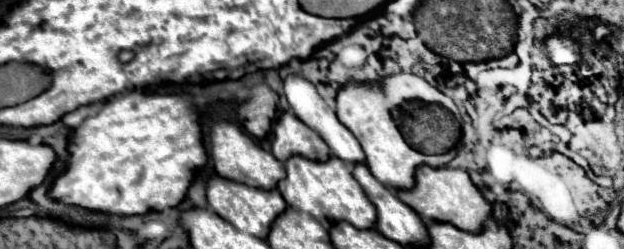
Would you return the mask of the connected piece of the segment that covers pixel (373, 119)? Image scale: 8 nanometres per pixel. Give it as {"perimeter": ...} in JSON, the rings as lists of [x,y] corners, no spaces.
{"perimeter":[[[347,82],[337,98],[335,98],[335,108],[337,108],[337,118],[353,132],[353,136],[359,140],[363,152],[365,152],[365,166],[371,170],[371,174],[385,186],[389,188],[403,188],[409,190],[415,180],[415,168],[421,164],[429,166],[445,166],[455,158],[455,150],[449,150],[439,156],[427,156],[417,150],[413,150],[401,136],[395,118],[389,114],[389,104],[383,94],[381,82]]]}

